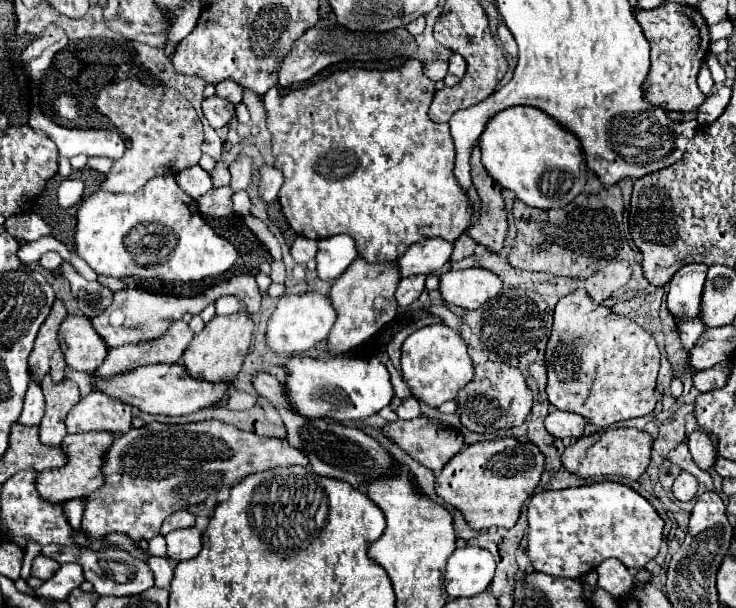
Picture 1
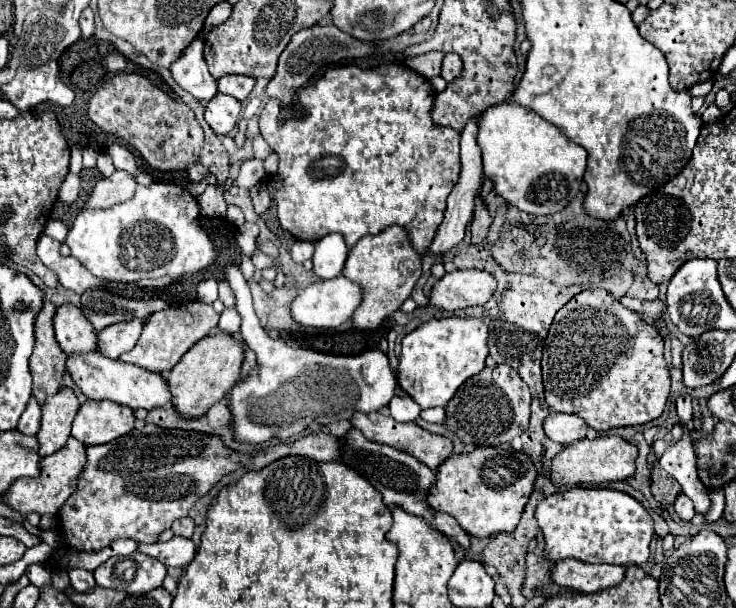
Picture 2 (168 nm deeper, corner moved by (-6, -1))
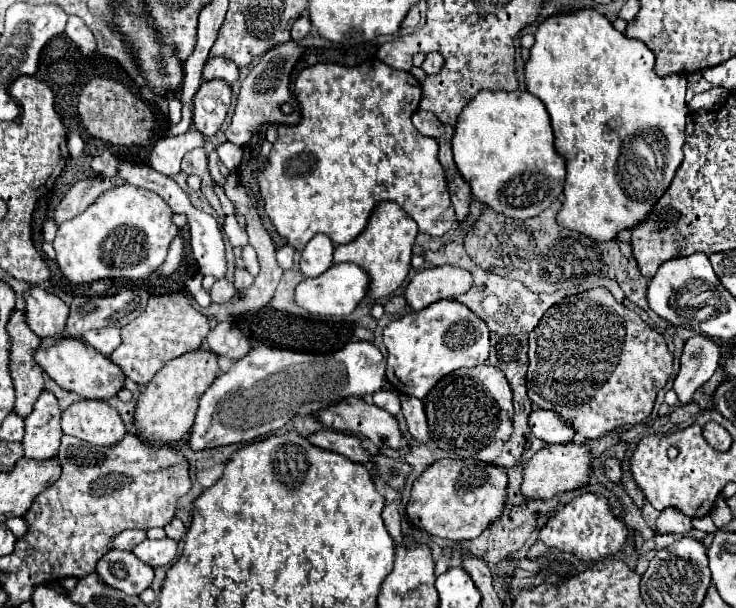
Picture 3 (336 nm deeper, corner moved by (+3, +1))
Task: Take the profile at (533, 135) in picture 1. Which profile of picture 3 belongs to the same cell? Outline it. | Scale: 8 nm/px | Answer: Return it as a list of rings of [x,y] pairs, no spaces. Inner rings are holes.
[[[480,91],[458,117],[452,151],[458,173],[470,185],[472,197],[496,213],[512,219],[530,219],[562,195],[566,175],[564,159],[554,151],[554,135],[544,103],[528,91]]]

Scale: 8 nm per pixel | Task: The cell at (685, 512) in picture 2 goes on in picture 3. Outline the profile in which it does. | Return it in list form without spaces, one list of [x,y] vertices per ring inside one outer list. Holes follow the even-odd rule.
[[[666,509],[666,511],[662,511],[654,529],[656,529],[656,535],[664,535],[664,533],[686,535],[692,529],[692,519],[684,517],[678,509]]]

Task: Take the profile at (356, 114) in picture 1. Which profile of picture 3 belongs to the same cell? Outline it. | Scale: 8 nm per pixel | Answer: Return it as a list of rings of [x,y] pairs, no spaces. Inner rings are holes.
[[[371,57],[363,63],[359,64],[358,67],[344,67],[344,65],[338,65],[338,63],[318,63],[314,67],[306,67],[296,83],[294,83],[294,95],[300,103],[300,111],[302,111],[302,119],[298,125],[280,125],[278,127],[278,139],[276,143],[272,145],[272,151],[270,155],[266,157],[266,163],[264,163],[264,169],[260,171],[258,175],[258,185],[260,185],[260,195],[264,199],[264,207],[266,207],[266,215],[272,219],[276,231],[286,237],[288,245],[292,245],[294,249],[302,251],[304,245],[314,237],[314,233],[324,233],[328,235],[334,245],[342,245],[342,243],[348,243],[352,239],[356,239],[362,229],[366,227],[368,223],[368,217],[372,213],[372,209],[376,207],[376,203],[380,201],[394,201],[398,205],[402,205],[402,209],[406,209],[406,213],[418,223],[420,231],[422,233],[428,233],[432,237],[438,237],[438,235],[444,235],[456,215],[454,215],[454,207],[450,203],[450,195],[448,195],[448,189],[446,189],[446,177],[444,177],[444,167],[438,163],[438,141],[432,139],[432,137],[424,137],[420,135],[410,117],[412,113],[418,109],[418,103],[420,103],[420,81],[408,73],[408,71],[398,71],[398,69],[392,69],[388,67],[386,63],[382,63],[377,57]]]

